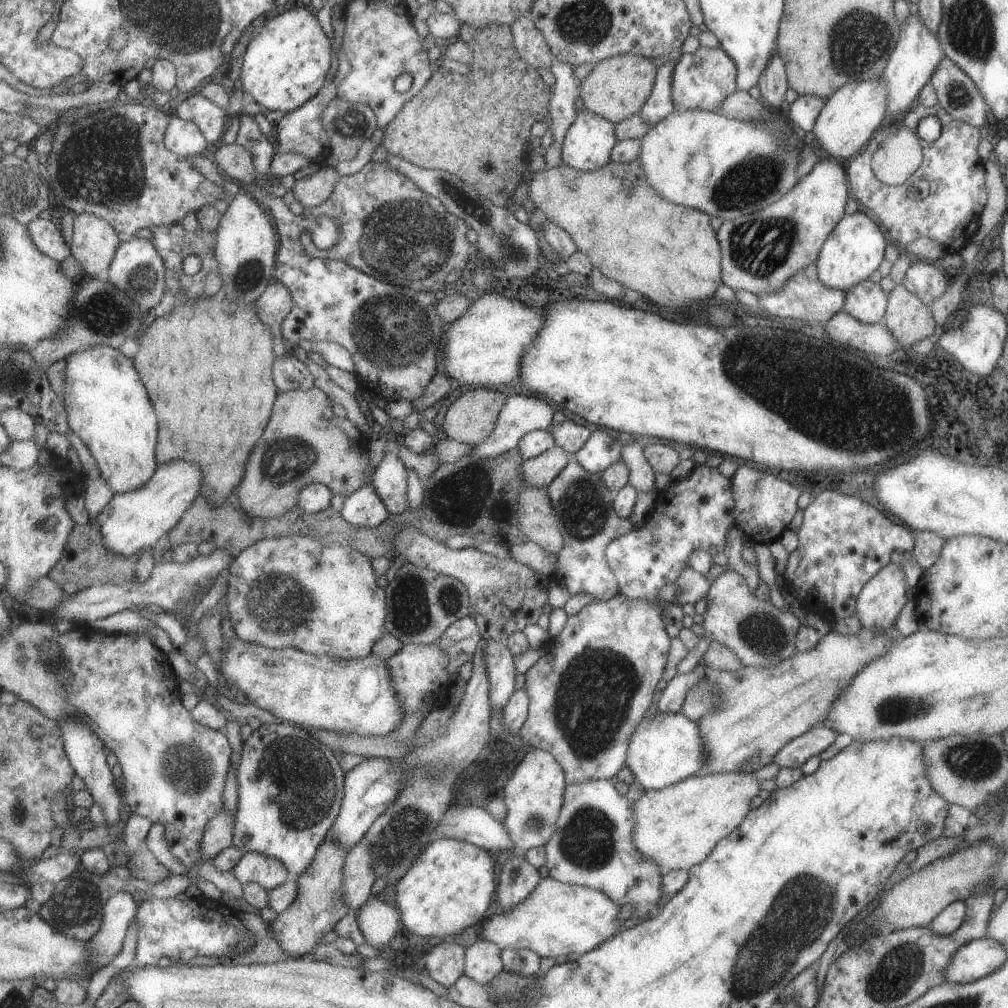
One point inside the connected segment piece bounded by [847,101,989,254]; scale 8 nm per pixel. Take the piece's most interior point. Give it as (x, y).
(944, 199)

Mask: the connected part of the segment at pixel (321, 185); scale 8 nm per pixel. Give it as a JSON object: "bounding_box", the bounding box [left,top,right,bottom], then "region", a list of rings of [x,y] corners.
{"bounding_box":[293,166,342,208],"region":[[[322,166],[320,172],[297,180],[293,187],[296,199],[305,208],[320,206],[335,193],[342,177],[336,167]]]}

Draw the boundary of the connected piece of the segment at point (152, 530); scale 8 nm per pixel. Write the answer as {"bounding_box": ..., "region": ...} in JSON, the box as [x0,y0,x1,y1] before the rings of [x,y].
{"bounding_box":[98,460,205,556],"region":[[[172,460],[160,466],[155,478],[146,487],[116,495],[101,514],[98,528],[105,534],[107,547],[118,554],[132,556],[146,546],[154,546],[170,534],[203,494],[205,472],[195,460]]]}

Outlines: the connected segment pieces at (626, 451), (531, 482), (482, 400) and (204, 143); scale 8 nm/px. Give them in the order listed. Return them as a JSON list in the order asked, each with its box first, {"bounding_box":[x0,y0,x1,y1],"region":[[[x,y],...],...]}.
[{"bounding_box":[622,442,658,491],"region":[[[636,442],[626,444],[622,447],[622,460],[629,468],[629,484],[636,487],[637,491],[658,491],[654,485],[654,474],[656,471],[645,455],[645,447]]]},{"bounding_box":[523,445,573,489],"region":[[[558,445],[543,455],[526,459],[523,464],[523,474],[527,488],[548,489],[573,458],[568,450]]]},{"bounding_box":[443,388,508,445],"region":[[[490,388],[468,391],[448,409],[443,429],[457,441],[481,445],[495,434],[508,399]]]},{"bounding_box":[167,114,210,157],"region":[[[178,114],[173,117],[167,132],[167,145],[176,154],[183,157],[209,155],[210,143],[199,124],[186,120]]]}]

